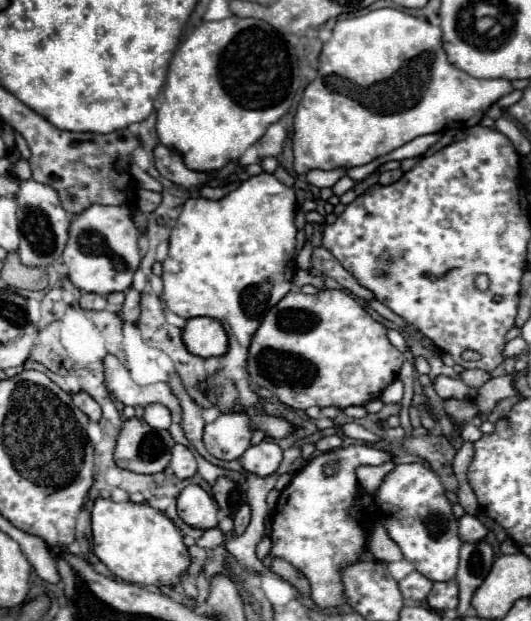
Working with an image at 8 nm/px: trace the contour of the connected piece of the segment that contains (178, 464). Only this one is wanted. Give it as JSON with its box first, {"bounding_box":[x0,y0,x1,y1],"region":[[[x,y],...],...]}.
{"bounding_box":[169,444,197,480],"region":[[[175,444],[175,448],[173,448],[173,458],[171,458],[171,462],[169,462],[169,468],[171,468],[171,472],[173,472],[177,478],[185,480],[185,478],[191,478],[191,476],[197,472],[197,462],[195,462],[191,450],[187,450],[187,448],[181,446],[181,444]]]}

